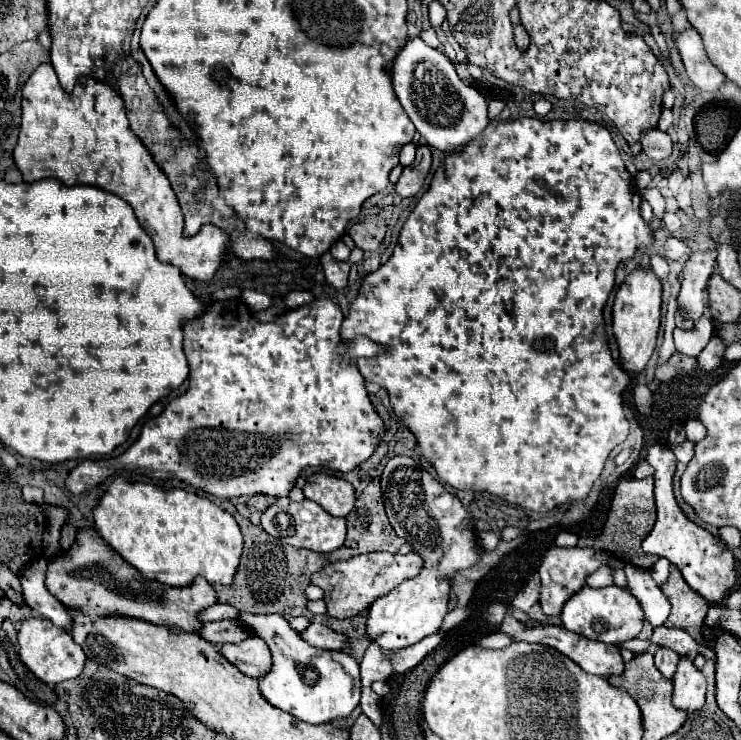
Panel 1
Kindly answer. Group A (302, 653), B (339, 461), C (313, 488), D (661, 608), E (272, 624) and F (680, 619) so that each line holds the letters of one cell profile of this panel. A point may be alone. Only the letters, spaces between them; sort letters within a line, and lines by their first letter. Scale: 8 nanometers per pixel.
A E
B
C
D
F

